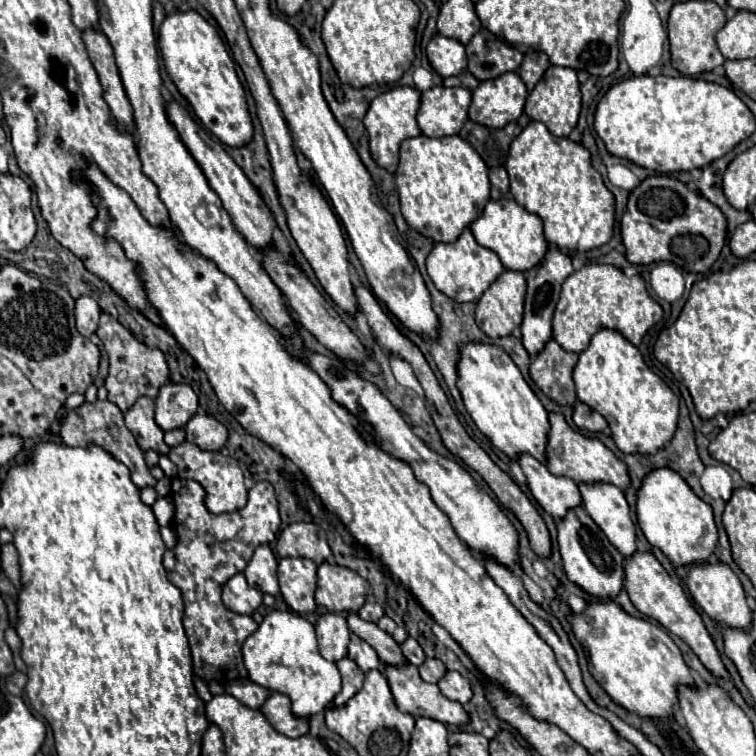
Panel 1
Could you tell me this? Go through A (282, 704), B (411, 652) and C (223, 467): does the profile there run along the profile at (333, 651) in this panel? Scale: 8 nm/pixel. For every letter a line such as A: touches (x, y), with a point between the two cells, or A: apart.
A: apart
B: apart
C: apart

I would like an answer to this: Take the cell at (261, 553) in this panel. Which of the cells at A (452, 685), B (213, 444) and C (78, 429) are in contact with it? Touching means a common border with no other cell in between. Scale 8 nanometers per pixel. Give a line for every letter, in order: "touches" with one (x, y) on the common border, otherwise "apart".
A: apart
B: apart
C: apart

